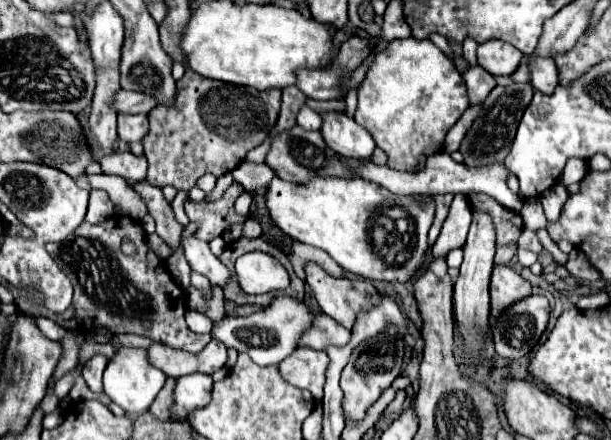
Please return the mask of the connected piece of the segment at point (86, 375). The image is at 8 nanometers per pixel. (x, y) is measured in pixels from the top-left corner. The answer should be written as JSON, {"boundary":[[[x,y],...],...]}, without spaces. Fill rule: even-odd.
{"boundary":[[[97,353],[93,355],[85,365],[83,365],[83,379],[87,381],[89,389],[99,393],[103,391],[103,385],[101,385],[101,375],[103,375],[103,369],[107,365],[107,357],[103,353]]]}

